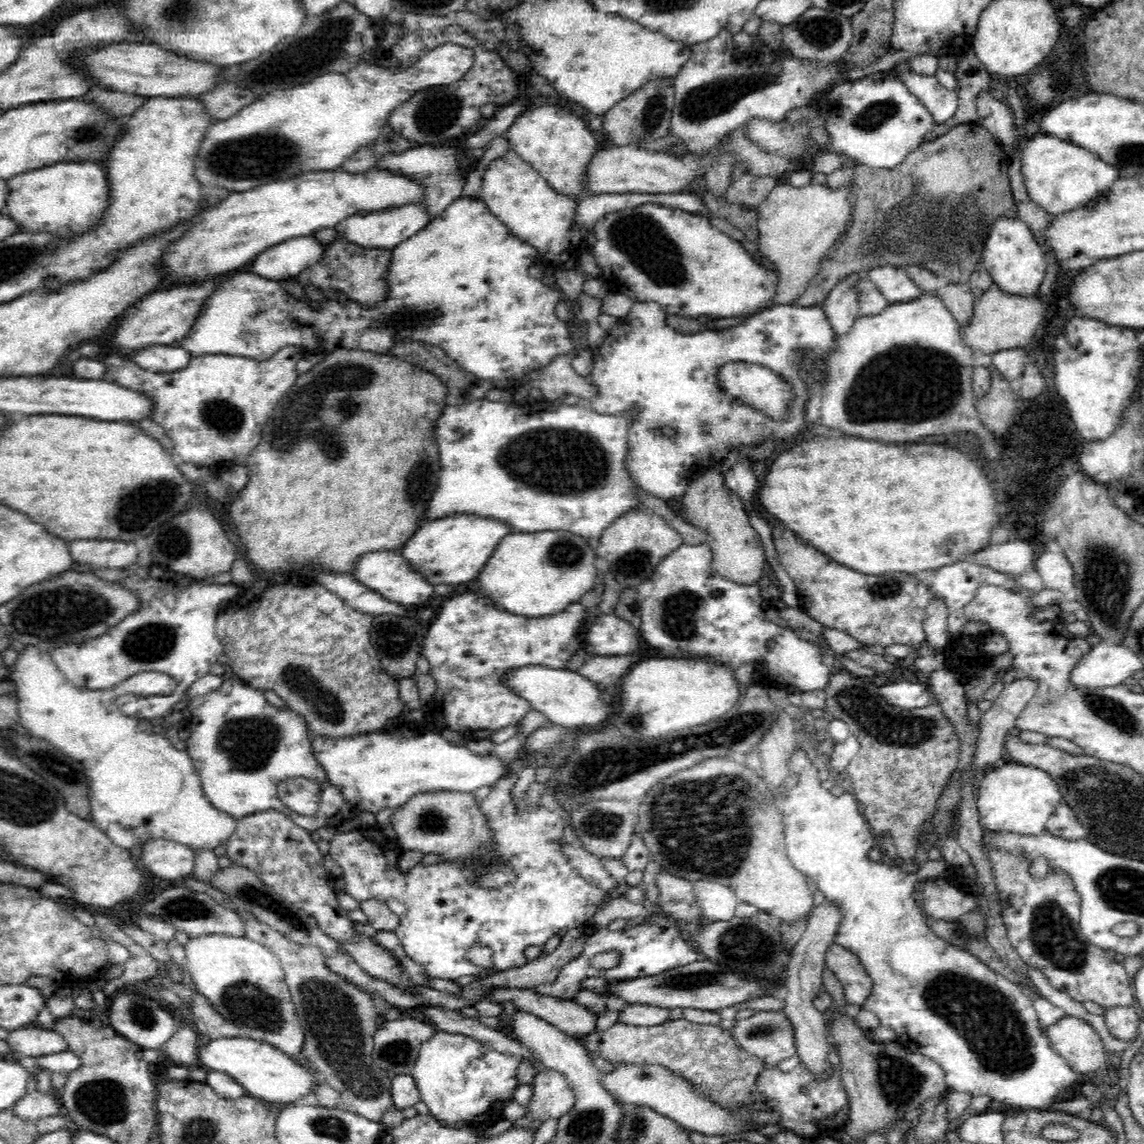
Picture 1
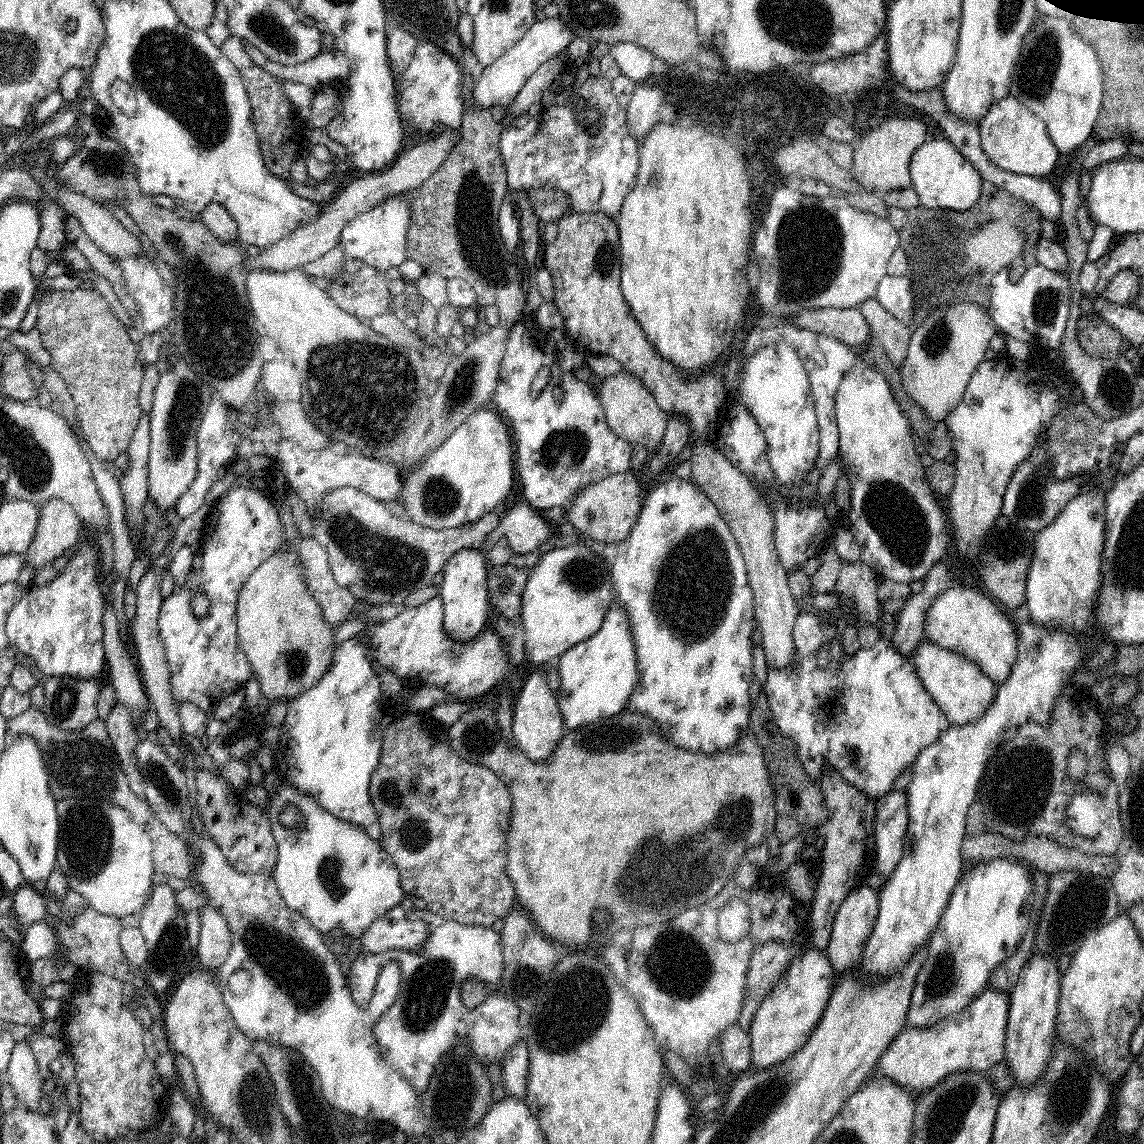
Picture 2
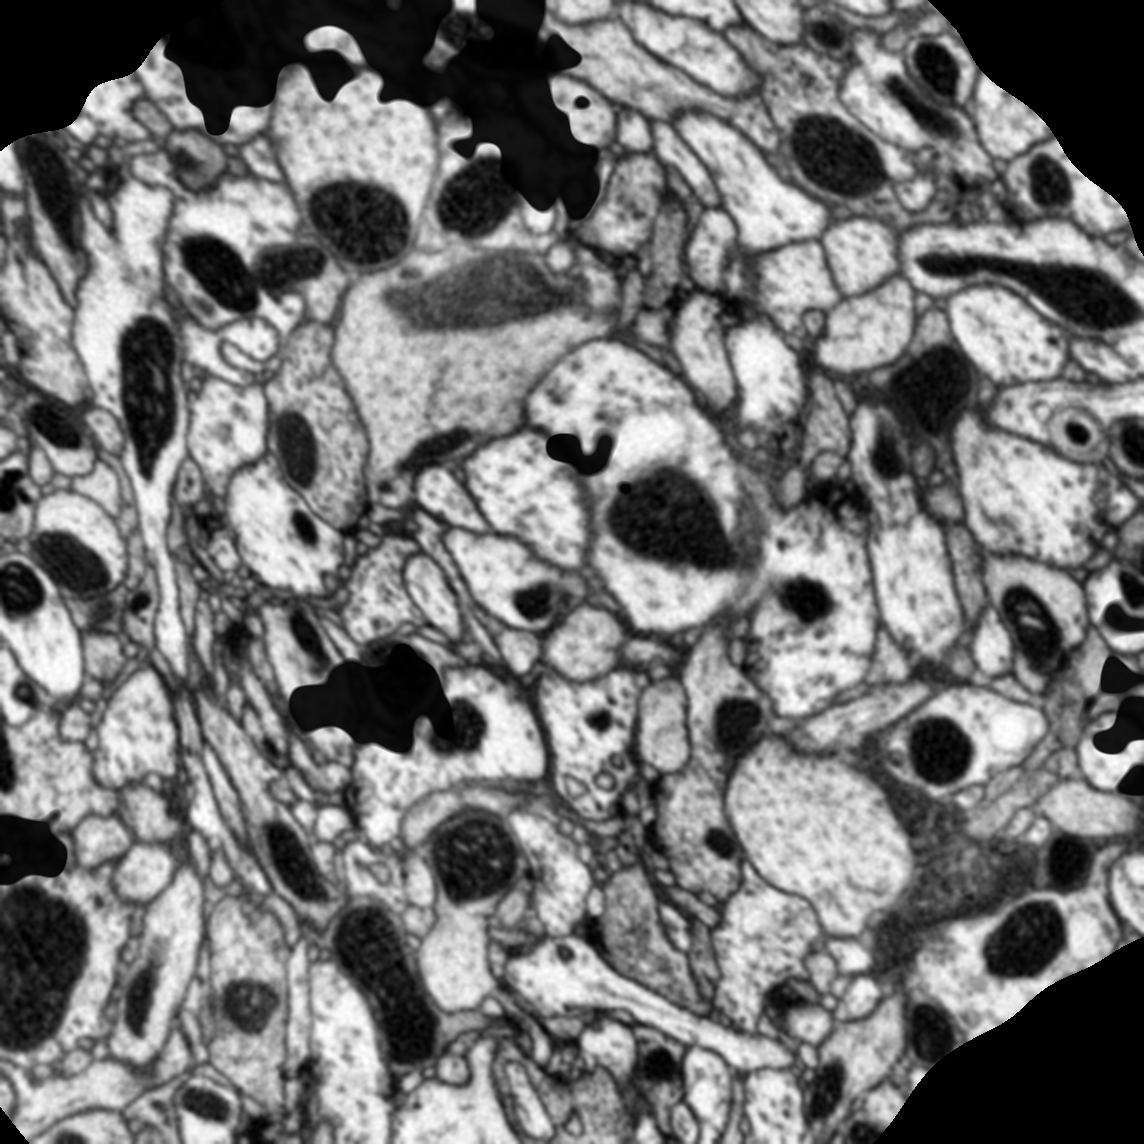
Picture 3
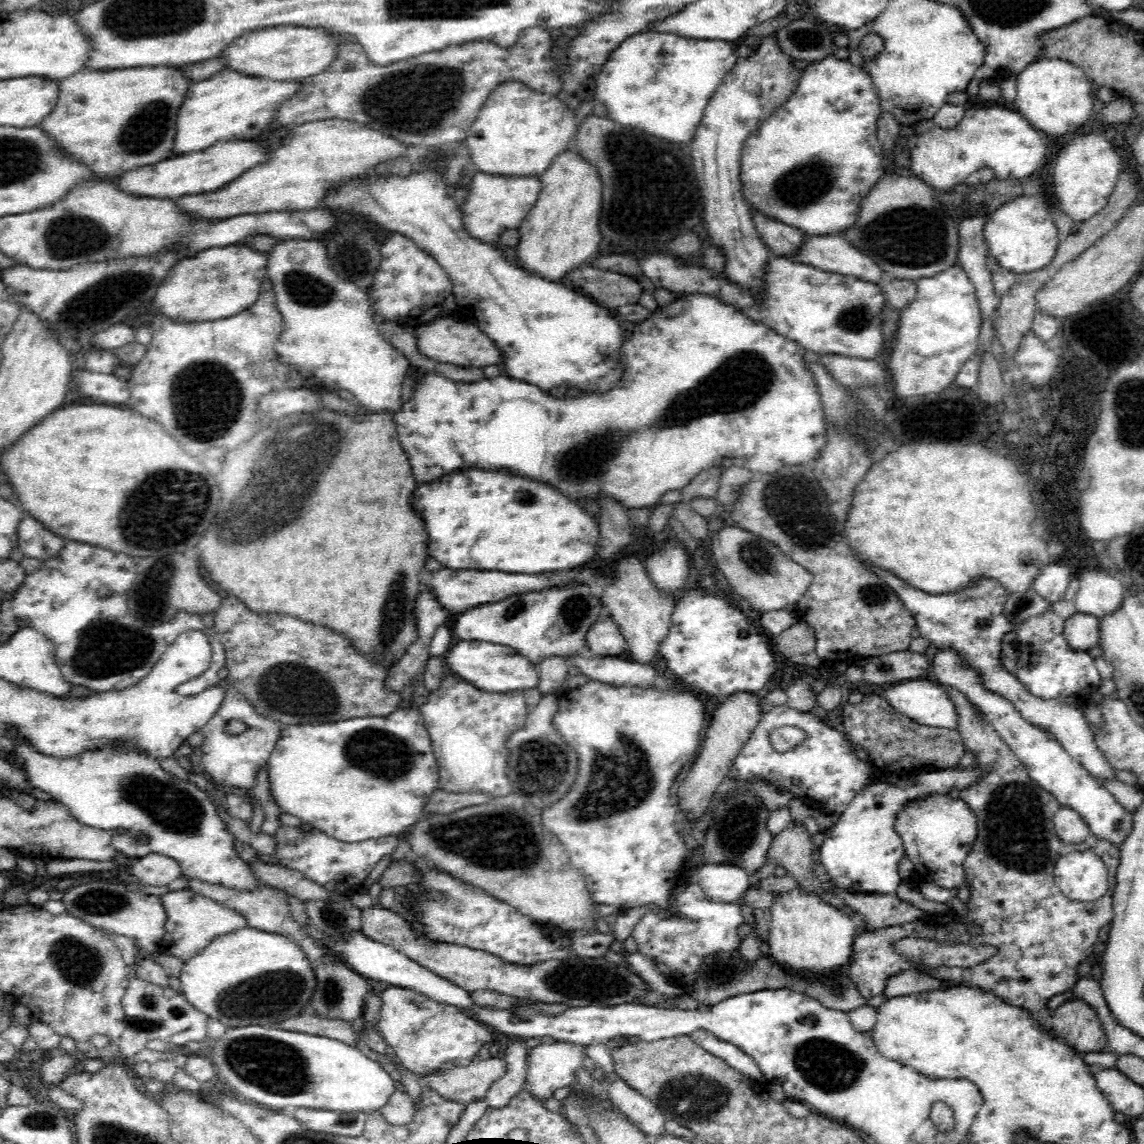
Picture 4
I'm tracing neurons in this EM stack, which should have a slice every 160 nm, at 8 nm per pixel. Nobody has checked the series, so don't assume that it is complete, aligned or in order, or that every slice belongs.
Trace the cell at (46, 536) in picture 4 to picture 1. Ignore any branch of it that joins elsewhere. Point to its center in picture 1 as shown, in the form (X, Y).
(108, 554)

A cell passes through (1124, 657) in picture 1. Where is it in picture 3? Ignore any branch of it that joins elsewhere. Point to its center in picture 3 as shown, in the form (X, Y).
(550, 984)

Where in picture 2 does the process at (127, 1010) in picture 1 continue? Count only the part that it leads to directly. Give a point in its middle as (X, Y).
(40, 942)

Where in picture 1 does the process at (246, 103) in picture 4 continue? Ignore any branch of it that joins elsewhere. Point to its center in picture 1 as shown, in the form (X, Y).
(151, 175)

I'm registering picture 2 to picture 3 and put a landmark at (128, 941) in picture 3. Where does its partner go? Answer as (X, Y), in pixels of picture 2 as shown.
(3, 476)

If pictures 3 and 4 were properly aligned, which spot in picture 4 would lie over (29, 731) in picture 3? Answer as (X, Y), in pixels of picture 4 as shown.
(372, 1134)

